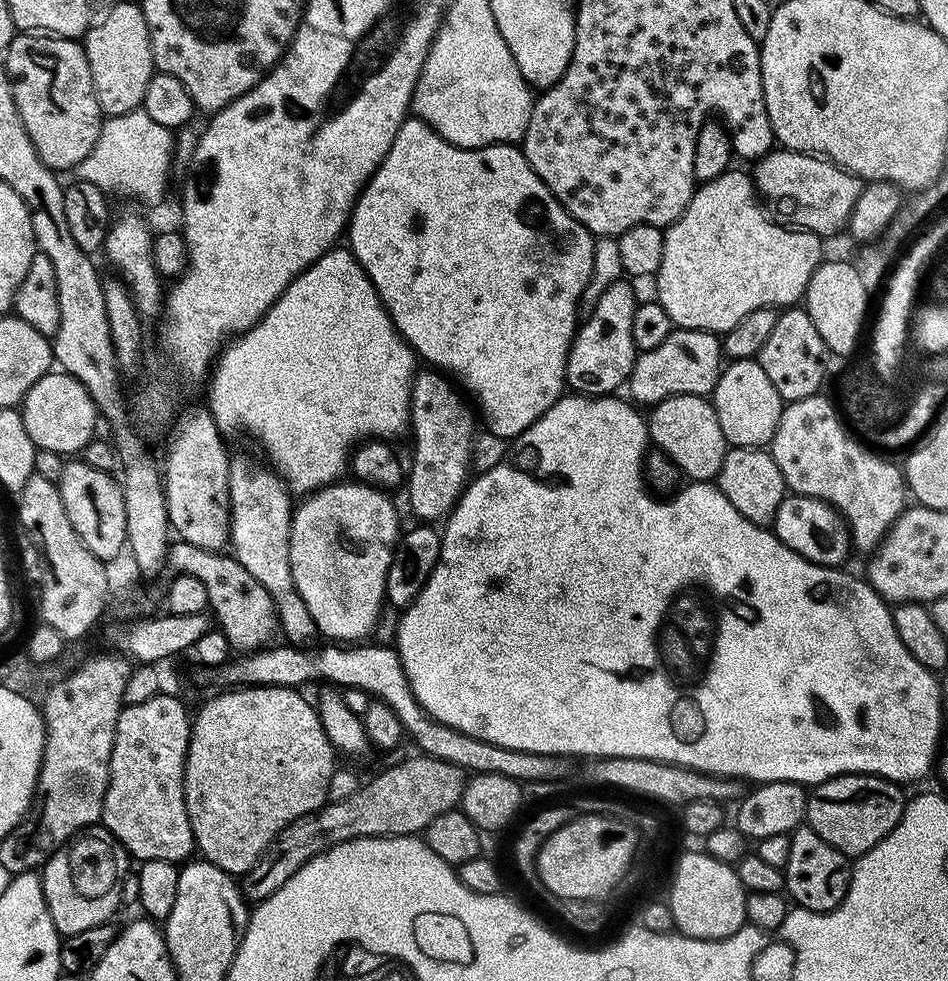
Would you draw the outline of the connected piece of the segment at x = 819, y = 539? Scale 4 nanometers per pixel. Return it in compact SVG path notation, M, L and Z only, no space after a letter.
M785 495L770 528L783 544L790 546L790 550L794 550L794 554L802 554L802 558L827 568L843 565L848 552L853 551L852 534L848 531L848 524L844 521L844 517L832 504L818 498Z

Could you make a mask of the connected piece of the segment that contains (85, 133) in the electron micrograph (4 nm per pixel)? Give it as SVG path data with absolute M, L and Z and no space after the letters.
M20 34L10 42L3 56L2 64L8 70L8 80L12 84L14 102L18 106L22 126L26 126L30 142L34 142L38 158L57 174L64 174L67 168L79 169L80 163L94 150L100 137L102 123L102 113L98 106L98 98L94 94L90 66L86 62L83 47L75 39L63 36Z

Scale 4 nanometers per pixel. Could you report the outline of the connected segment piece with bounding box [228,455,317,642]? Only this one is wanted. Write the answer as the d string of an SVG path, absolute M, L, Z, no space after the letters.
M233 455L228 462L230 470L230 502L228 509L232 515L230 522L230 552L250 574L254 574L256 581L270 594L270 598L276 603L276 614L278 617L278 628L281 633L289 636L292 642L308 642L311 636L317 635L314 618L310 618L310 610L306 610L306 602L298 594L298 590L292 581L290 570L290 550L288 539L292 529L292 514L294 502L283 480L276 475L275 471L267 463L255 460L252 456Z

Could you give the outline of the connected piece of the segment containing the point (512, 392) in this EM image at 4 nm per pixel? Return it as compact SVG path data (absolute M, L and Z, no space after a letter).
M408 118L408 119L405 119L405 122L404 122L404 124L403 124L403 126L402 126L402 127L401 127L401 128L400 128L400 129L399 129L399 130L398 130L398 134L397 134L397 135L396 135L396 137L395 137L395 138L394 138L394 142L393 142L393 143L392 143L392 145L391 145L391 146L390 146L390 150L389 150L389 151L388 151L388 153L387 153L387 154L386 154L386 158L385 158L385 159L384 159L384 161L382 161L382 163L380 163L380 165L378 165L378 166L377 166L377 167L376 167L376 173L374 173L374 174L373 174L373 176L372 176L372 177L370 177L370 179L369 179L369 180L368 180L368 185L367 185L367 186L365 186L365 187L364 187L364 189L362 189L362 190L361 190L361 191L360 191L360 197L359 197L359 198L357 198L357 199L356 199L356 205L355 205L355 206L354 206L354 207L352 207L352 219L351 219L351 220L349 220L349 221L348 221L348 226L347 226L347 229L346 229L346 244L347 244L347 247L348 247L348 248L349 248L349 249L350 249L350 251L351 251L351 252L352 252L352 253L354 253L354 255L356 255L356 261L357 261L357 262L359 262L359 264L360 264L360 265L361 265L361 266L362 266L362 270L366 270L366 274L367 274L367 275L368 275L368 277L369 277L369 278L370 278L370 282L371 282L371 283L372 283L372 285L373 285L373 286L374 286L374 290L375 290L375 291L376 291L376 292L377 292L377 293L378 293L378 294L379 294L379 296L380 296L380 301L382 301L382 302L383 302L383 304L384 304L384 308L385 308L385 310L387 310L387 311L388 311L388 313L389 313L389 314L390 314L390 318L391 318L391 319L392 319L392 321L393 321L393 322L394 322L394 326L395 326L395 327L396 327L396 328L397 328L397 330L398 330L398 331L400 331L400 335L401 335L401 336L403 336L403 338L404 338L404 340L405 340L405 342L406 342L406 343L408 343L408 345L410 345L410 347L411 347L411 348L413 348L413 350L414 350L414 351L415 351L415 353L416 353L416 355L417 355L417 357L419 357L419 359L420 359L420 360L421 360L421 361L424 361L424 360L429 360L429 362L430 362L430 363L432 363L432 364L429 364L429 365L431 365L431 367L432 367L432 368L433 368L433 369L436 369L436 370L439 370L439 371L440 371L440 372L441 372L441 373L444 373L444 374L447 374L447 375L448 375L448 376L449 376L449 377L451 377L451 379L452 379L452 380L453 380L453 381L455 381L455 383L456 383L456 384L457 384L457 385L459 385L459 387L460 387L460 388L461 388L461 389L463 389L463 391L464 391L464 392L465 392L465 393L467 393L467 395L468 395L468 396L469 396L469 397L471 397L471 399L472 399L472 400L473 400L473 401L474 401L474 404L475 404L475 400L474 400L474 399L476 399L476 404L477 404L477 405L476 405L476 404L475 404L475 407L476 407L476 408L477 408L477 409L478 409L478 412L479 412L479 408L478 408L478 407L480 407L480 412L481 412L481 414L482 414L482 415L484 415L484 420L485 420L485 422L486 422L486 423L488 423L488 424L485 424L485 425L486 425L486 428L487 428L487 431L490 431L490 432L492 432L492 433L493 433L493 434L494 434L494 435L495 435L495 436L501 436L501 438L502 438L502 439L503 439L503 440L505 440L505 442L508 442L508 441L511 441L511 440L512 440L512 439L513 439L513 438L515 438L515 437L518 437L518 436L521 436L521 434L523 434L523 432L524 432L524 431L525 431L525 430L527 430L527 429L528 429L528 427L530 427L530 426L531 426L531 425L532 425L532 423L533 423L533 422L534 422L534 421L535 421L535 420L537 420L537 419L538 419L538 418L542 418L542 414L546 414L546 410L550 410L550 406L554 406L554 402L558 402L558 401L559 401L559 400L560 400L560 397L561 397L561 396L563 396L563 395L565 395L565 392L566 392L566 377L567 377L567 374L568 374L568 351L569 351L569 350L571 350L571 349L572 349L572 338L573 338L573 336L575 336L575 335L576 335L576 333L577 333L577 331L578 331L578 319L577 319L577 320L576 320L576 307L578 307L578 308L580 308L580 307L581 307L581 304L582 304L582 303L581 303L581 296L582 296L582 294L583 294L583 292L584 292L584 291L585 291L585 290L586 290L586 288L587 288L587 284L588 284L588 283L589 283L589 282L590 282L590 280L591 280L591 272L592 272L592 271L593 271L593 270L594 270L594 252L595 252L595 244L596 244L596 241L595 241L595 239L594 239L594 237L593 237L593 235L592 235L592 233L590 233L590 232L588 232L588 231L587 231L587 230L586 230L586 226L582 226L582 225L581 225L581 224L580 224L580 223L579 223L579 222L578 222L578 221L576 221L576 220L575 220L575 219L574 219L574 217L572 217L572 215L571 215L571 214L569 214L569 213L568 213L568 212L567 212L567 210L565 210L565 209L564 209L564 207L563 207L563 206L561 206L561 205L560 205L560 203L559 203L559 202L558 202L558 198L554 198L554 194L553 194L553 193L552 193L552 191L550 191L550 189L549 189L549 188L548 188L548 187L546 187L546 185L545 185L545 184L544 184L544 183L543 183L543 182L542 182L542 178L538 178L538 174L534 174L534 170L533 170L533 169L532 169L532 167L531 167L531 166L530 166L530 162L529 162L529 161L528 161L528 159L526 159L526 157L524 157L524 153L523 153L523 151L521 151L521 149L520 149L520 148L519 148L519 147L517 147L517 145L515 145L515 144L491 144L491 145L490 145L490 146L486 146L486 147L485 147L485 148L459 148L459 147L458 147L458 146L454 146L454 145L453 145L453 144L451 144L451 143L450 143L450 142L446 142L446 141L445 141L445 140L443 140L443 139L442 139L442 137L440 137L440 135L439 135L439 134L437 134L437 132L435 132L435 131L434 131L434 130L433 130L433 129L432 129L432 127L431 127L431 126L430 126L430 125L428 125L428 124L426 124L426 123L424 123L424 121L423 121L423 120L421 120L421 119L419 119L419 118Z

